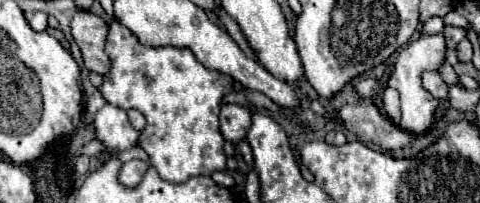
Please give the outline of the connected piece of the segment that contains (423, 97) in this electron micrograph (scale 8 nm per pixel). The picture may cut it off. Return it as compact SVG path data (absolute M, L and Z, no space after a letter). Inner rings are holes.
M419 34L419 38L411 40L399 54L395 62L395 72L389 78L389 86L397 88L401 94L401 128L413 134L425 132L433 124L433 112L439 104L423 86L421 86L421 72L423 70L437 70L437 66L445 58L445 38L443 34Z

